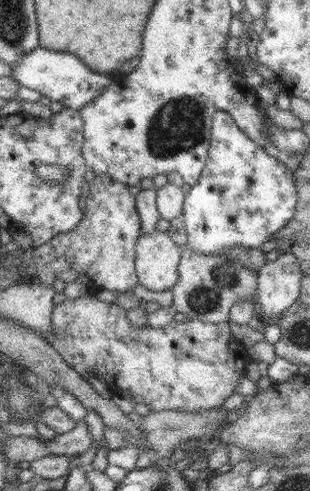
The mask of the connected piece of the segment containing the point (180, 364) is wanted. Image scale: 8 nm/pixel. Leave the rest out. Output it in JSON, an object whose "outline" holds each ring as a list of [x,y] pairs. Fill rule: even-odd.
{"outline":[[[87,295],[79,299],[66,299],[54,307],[51,332],[43,338],[64,358],[76,374],[94,383],[101,380],[113,392],[123,392],[135,403],[146,403],[151,411],[204,411],[223,406],[227,397],[237,391],[238,382],[245,376],[245,369],[253,361],[250,348],[242,344],[230,332],[230,321],[206,323],[200,320],[179,322],[172,320],[164,327],[152,327],[147,323],[137,325],[127,320],[126,311],[111,301],[100,301]]]}

